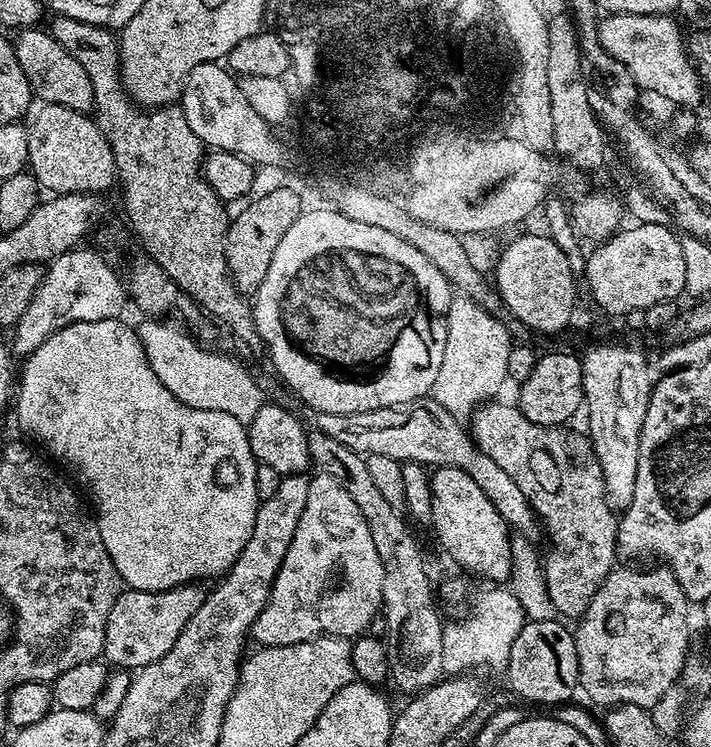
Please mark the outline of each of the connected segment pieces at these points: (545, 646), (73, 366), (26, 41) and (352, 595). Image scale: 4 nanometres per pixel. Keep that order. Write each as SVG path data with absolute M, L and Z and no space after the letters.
M559 619L528 620L518 630L514 646L510 646L510 658L506 669L507 687L520 695L521 701L533 700L536 704L559 706L571 701L578 692L580 671L576 637Z
M123 319L78 322L58 330L52 337L29 356L23 357L24 369L18 372L18 387L14 392L14 416L16 420L32 436L37 436L48 447L47 455L53 461L61 460L76 475L77 485L85 484L92 491L92 500L96 503L94 519L102 534L102 542L106 546L106 554L114 562L116 572L121 581L129 589L138 592L161 592L171 588L179 588L182 584L205 582L211 576L223 577L229 572L242 554L242 546L250 538L254 530L256 505L260 503L260 495L256 489L257 461L250 450L248 431L245 421L234 418L230 414L222 414L218 410L198 410L194 406L186 406L178 402L160 382L150 366L144 353L137 329L123 324Z
M43 27L21 28L15 33L14 43L18 54L18 66L22 66L22 74L26 74L26 82L34 85L37 97L41 96L44 104L66 106L70 110L78 110L85 114L92 112L94 102L94 86L90 86L90 74L82 67L82 62L52 37L51 31Z
M316 474L316 477L313 475L308 481L306 506L302 510L302 516L298 518L298 524L294 530L294 536L290 542L290 546L286 550L284 561L274 578L272 589L268 592L268 601L264 603L264 608L260 612L259 618L252 624L251 639L253 641L256 639L258 642L257 645L260 646L275 646L278 644L301 644L303 640L314 640L321 634L341 638L355 638L361 635L371 625L373 618L378 615L381 608L382 562L378 558L378 550L374 550L374 542L370 538L370 530L366 526L366 522L362 518L358 506L354 506L350 494L346 494L346 490L342 490L342 486L338 486L338 482L334 482L334 478L323 474Z

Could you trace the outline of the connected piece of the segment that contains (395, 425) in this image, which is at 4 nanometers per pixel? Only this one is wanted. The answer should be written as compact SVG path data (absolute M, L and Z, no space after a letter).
M431 395L354 414L312 412L310 418L312 418L311 427L315 431L335 438L337 442L342 442L342 446L350 446L350 450L355 452L368 456L386 454L386 458L425 466L449 466L470 474L470 478L474 478L474 482L482 486L482 494L486 494L486 498L494 502L494 510L502 514L502 518L513 531L530 537L537 535L536 511L528 504L528 499L522 494L522 490L518 490L514 478L510 478L510 474L506 474L506 470L502 470L502 466L498 466L494 458L486 458L486 454L477 450L473 441L466 435L461 421L456 420L446 410L446 406L432 399Z

